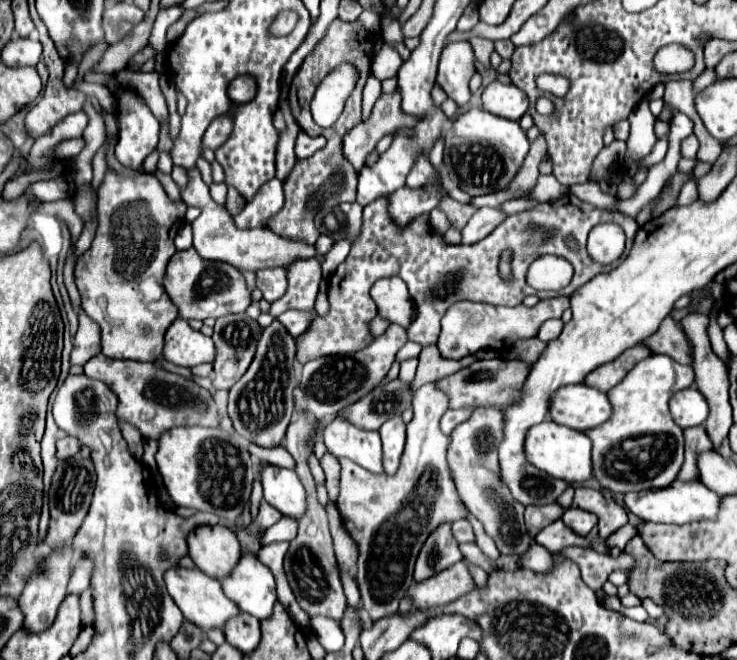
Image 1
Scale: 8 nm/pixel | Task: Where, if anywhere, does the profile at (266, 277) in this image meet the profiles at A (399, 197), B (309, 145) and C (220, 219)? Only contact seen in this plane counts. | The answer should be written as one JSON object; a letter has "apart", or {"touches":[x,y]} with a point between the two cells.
{"A":"apart","B":"apart","C":{"touches":[269,266]}}

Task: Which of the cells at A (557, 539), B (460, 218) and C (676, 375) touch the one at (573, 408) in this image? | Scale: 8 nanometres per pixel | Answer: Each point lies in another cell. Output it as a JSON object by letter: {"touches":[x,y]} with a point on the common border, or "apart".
{"A":"apart","B":"apart","C":{"touches":[609,417]}}

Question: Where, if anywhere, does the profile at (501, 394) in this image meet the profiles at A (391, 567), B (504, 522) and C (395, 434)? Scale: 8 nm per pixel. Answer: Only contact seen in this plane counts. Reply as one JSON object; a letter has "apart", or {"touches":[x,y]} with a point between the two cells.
{"A":{"touches":[443,392]},"B":{"touches":[489,406]},"C":"apart"}

